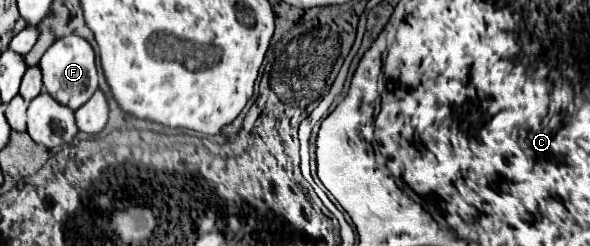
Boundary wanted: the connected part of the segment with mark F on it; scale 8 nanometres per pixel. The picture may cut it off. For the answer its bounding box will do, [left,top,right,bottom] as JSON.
[40,35,98,111]

